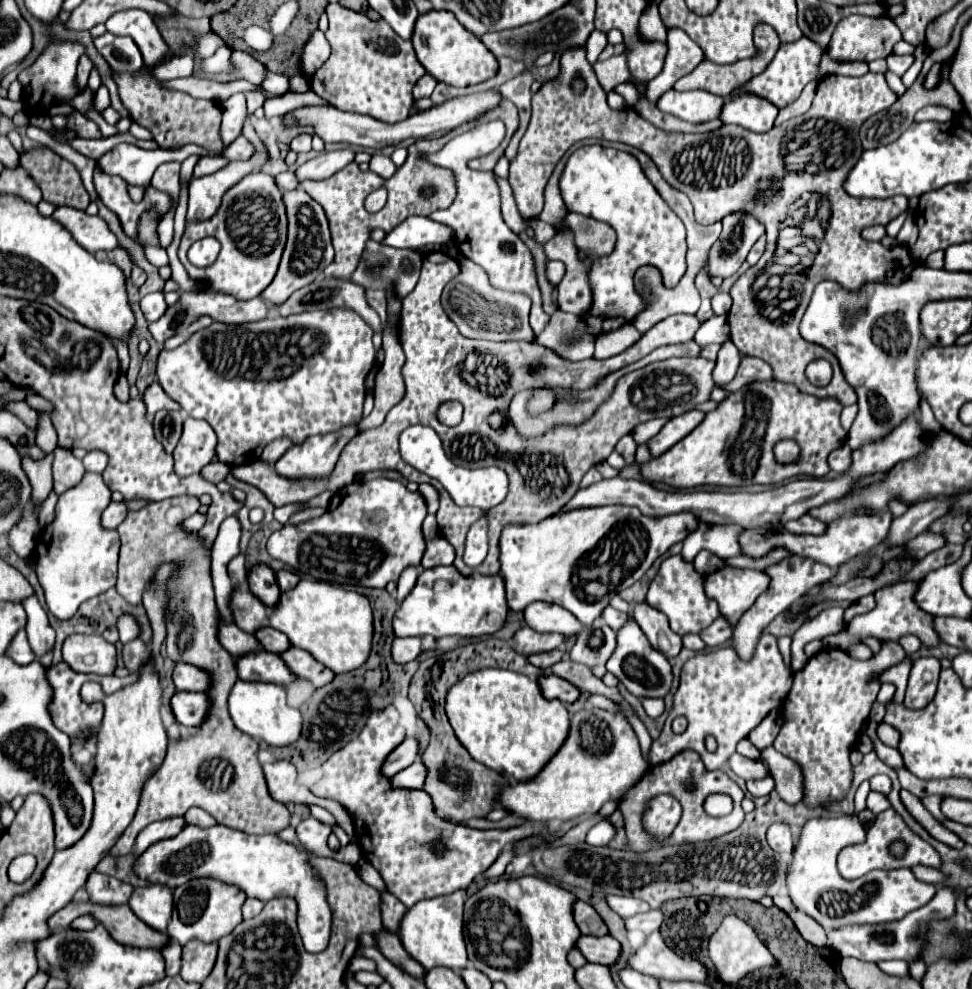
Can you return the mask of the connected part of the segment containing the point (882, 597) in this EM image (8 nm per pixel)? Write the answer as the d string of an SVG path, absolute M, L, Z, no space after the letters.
M908 580L908 582L898 582L894 586L886 586L886 588L880 588L874 592L874 598L876 598L876 608L866 612L866 614L858 614L854 616L844 630L832 634L832 636L826 636L822 642L826 648L834 648L834 650L848 650L850 644L858 644L866 638L878 638L880 642L898 642L902 636L906 634L914 634L920 638L922 646L932 650L936 648L938 644L942 644L940 640L940 634L936 632L934 628L934 616L932 614L926 614L918 602L914 600L914 594L920 586L920 580Z

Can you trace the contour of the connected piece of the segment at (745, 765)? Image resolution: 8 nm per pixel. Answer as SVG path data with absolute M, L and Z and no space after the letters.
M734 754L728 760L728 766L734 770L736 776L740 776L744 780L760 780L760 778L766 778L770 774L764 760L752 760L752 758L746 758L740 754Z

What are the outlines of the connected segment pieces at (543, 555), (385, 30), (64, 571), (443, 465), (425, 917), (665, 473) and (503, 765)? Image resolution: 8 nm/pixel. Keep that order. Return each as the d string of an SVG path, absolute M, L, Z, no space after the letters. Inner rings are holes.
M594 506L576 508L548 516L538 524L508 524L500 534L500 570L506 584L506 600L510 610L524 610L528 604L542 600L560 604L570 610L584 626L592 626L608 606L610 592L618 580L640 580L652 562L662 556L672 544L684 540L698 526L690 514L674 514L674 518L648 518L638 508L630 506Z
M328 4L326 14L330 20L326 38L332 46L332 54L312 76L310 90L326 98L338 110L368 114L390 124L408 118L414 102L412 88L426 74L416 58L414 46L398 38L384 20L374 22L366 14L348 10L340 4Z
M86 472L76 486L58 496L56 516L38 538L34 570L40 586L44 588L48 610L56 618L72 618L84 600L116 586L120 536L116 530L106 530L100 522L100 512L108 504L110 488L104 484L102 474Z
M410 426L402 432L400 436L400 454L402 458L414 466L416 470L428 474L430 478L436 478L452 496L452 500L456 504L462 504L462 506L478 506L482 510L490 510L492 506L500 504L504 498L506 498L506 492L508 492L508 476L504 474L504 470L500 468L478 468L478 470L470 470L470 468L462 468L462 466L456 466L446 454L444 454L444 448L442 448L442 442L440 442L440 436L428 428L428 426Z
M458 890L448 896L418 902L402 918L398 936L406 952L414 960L418 960L426 970L444 966L454 972L460 972L466 968L468 952L464 942L464 900L466 900L466 894L462 896L462 890Z
M778 380L752 382L738 392L732 392L714 412L678 444L644 464L636 462L636 442L624 436L616 444L628 466L638 466L646 482L664 482L672 488L712 486L750 486L778 484L790 476L808 474L822 478L830 472L828 454L844 444L846 430L840 426L842 406L836 398L816 398L800 392L792 384ZM780 440L794 440L800 446L796 462L780 464L774 456L774 446Z
M496 668L460 680L448 692L446 714L458 740L476 762L516 782L532 780L562 748L570 732L570 714L560 700L546 700L536 680Z

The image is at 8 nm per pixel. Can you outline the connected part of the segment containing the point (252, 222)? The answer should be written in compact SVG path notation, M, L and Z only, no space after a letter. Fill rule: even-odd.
M258 170L244 176L236 186L232 186L232 190L228 190L218 214L214 214L208 222L186 224L186 232L178 248L178 258L184 264L190 278L204 280L210 284L212 290L232 294L238 300L252 300L260 296L276 276L284 242L286 242L286 214L282 194L276 188L274 178ZM204 236L214 236L220 240L222 254L218 254L218 260L208 268L184 264L188 260L186 258L188 246Z

